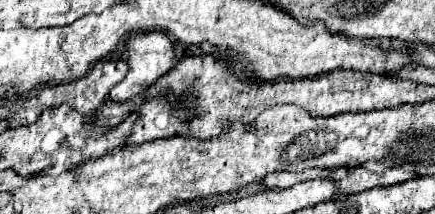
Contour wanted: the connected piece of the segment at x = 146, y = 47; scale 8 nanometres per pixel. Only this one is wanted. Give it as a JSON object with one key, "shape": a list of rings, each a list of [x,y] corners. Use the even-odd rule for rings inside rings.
{"shape":[[[145,32],[145,34],[131,34],[125,42],[125,52],[127,52],[127,64],[129,64],[129,74],[110,91],[110,99],[114,102],[124,102],[125,92],[141,94],[145,92],[157,78],[161,78],[165,72],[169,72],[175,64],[175,52],[171,40],[165,36],[165,32]]]}

